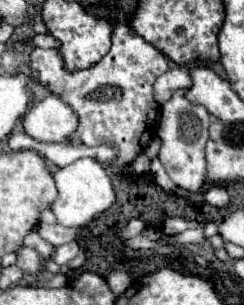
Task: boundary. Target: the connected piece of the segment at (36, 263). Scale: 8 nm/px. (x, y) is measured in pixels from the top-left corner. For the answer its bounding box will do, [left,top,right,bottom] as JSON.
[16,247,42,275]

